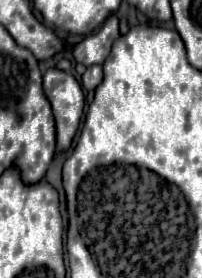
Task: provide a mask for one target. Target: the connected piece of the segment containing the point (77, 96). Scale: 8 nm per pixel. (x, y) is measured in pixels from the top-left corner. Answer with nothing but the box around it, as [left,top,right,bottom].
[44,68,84,154]

